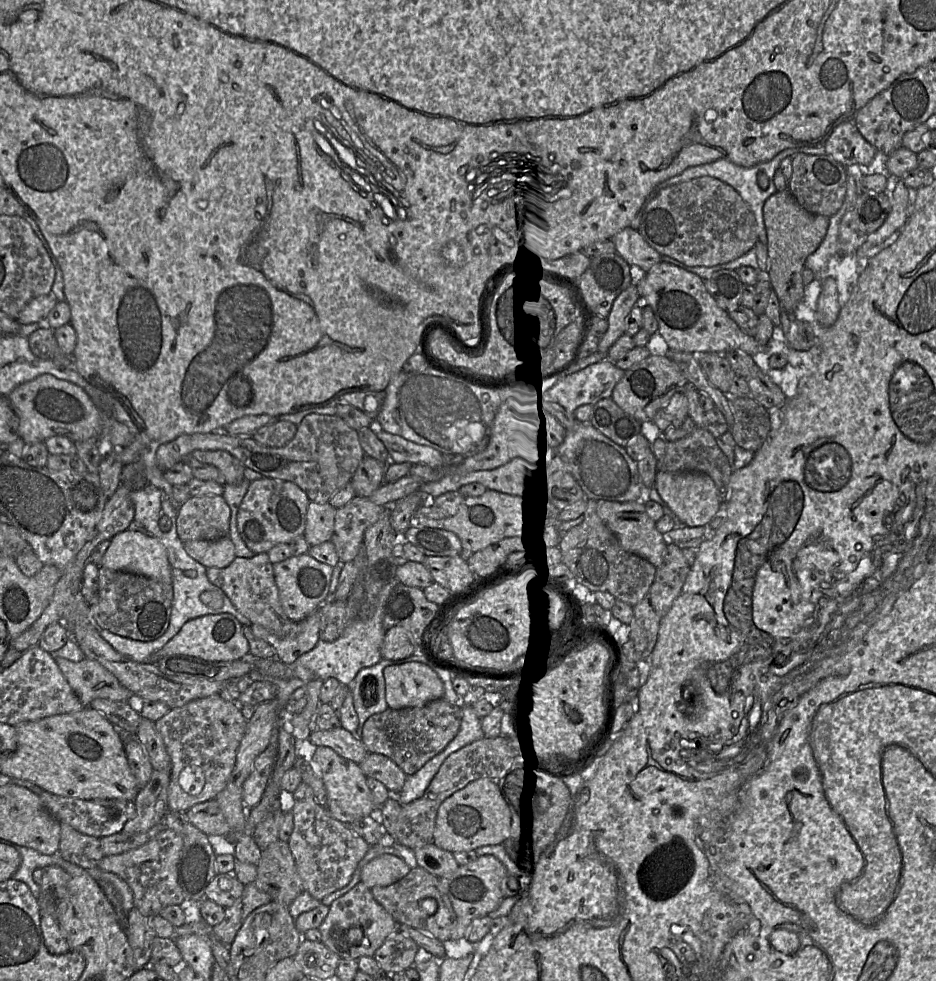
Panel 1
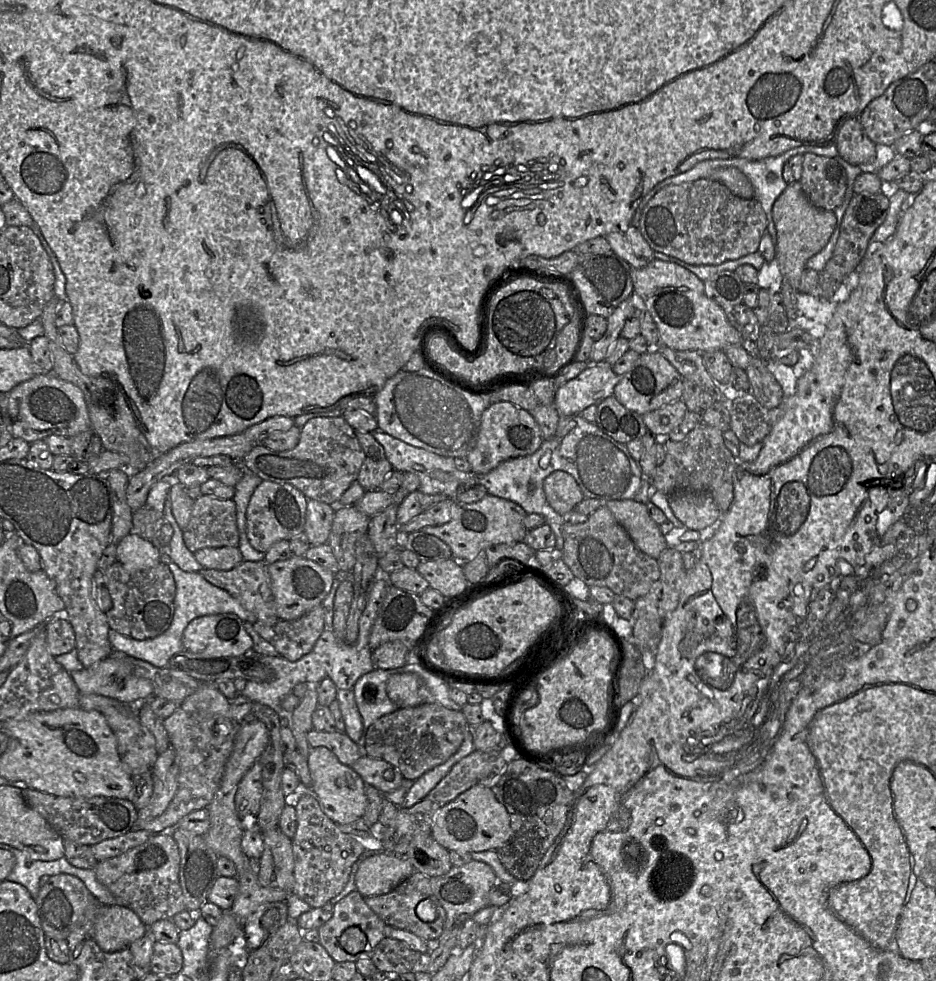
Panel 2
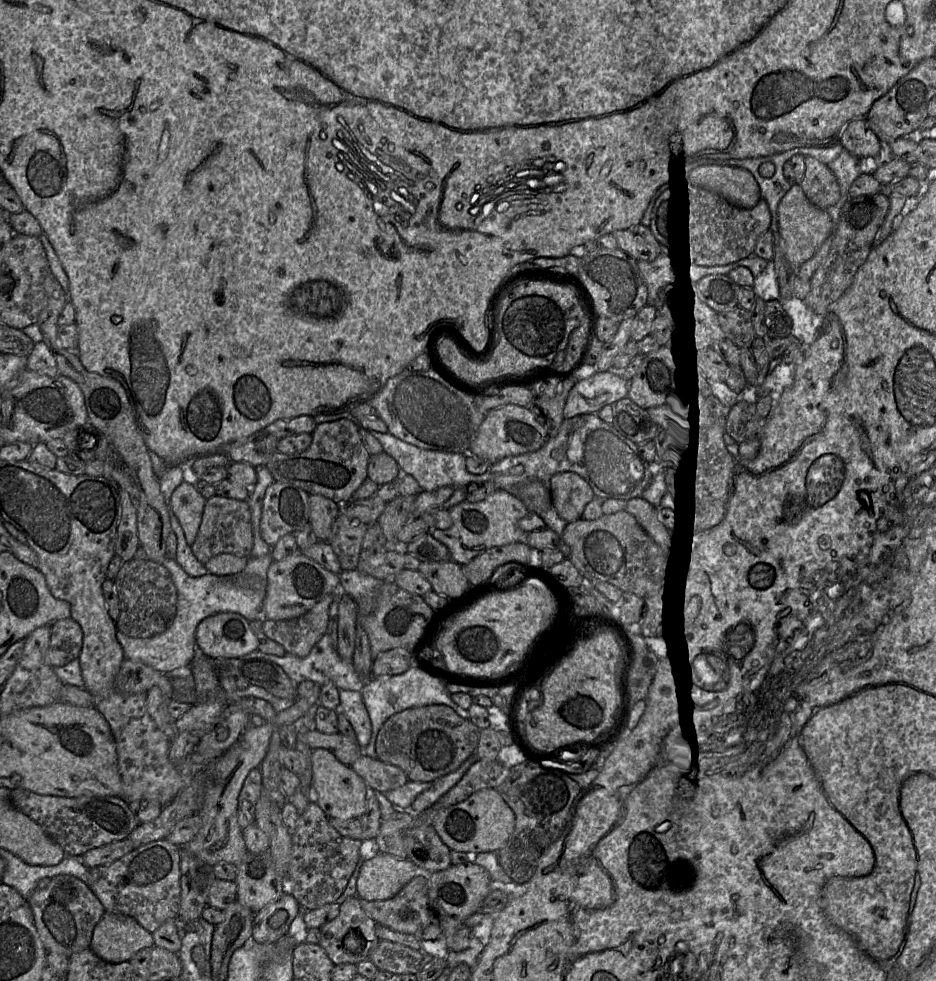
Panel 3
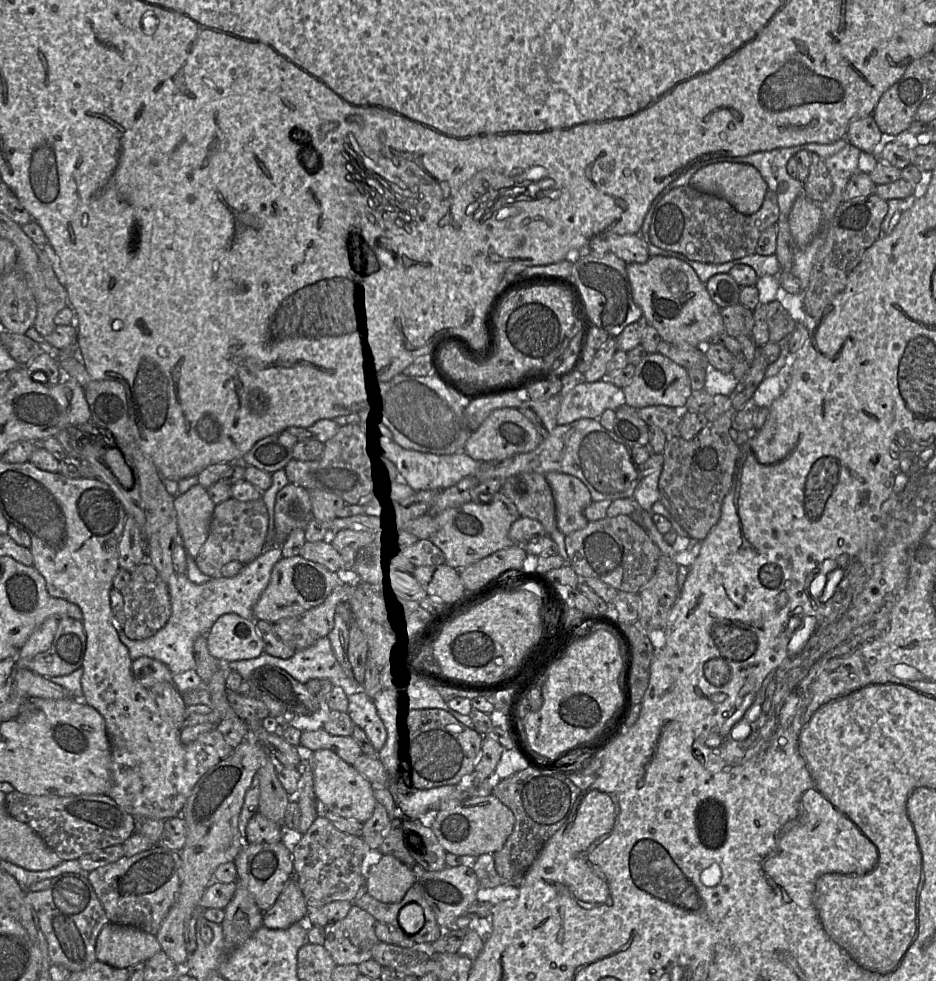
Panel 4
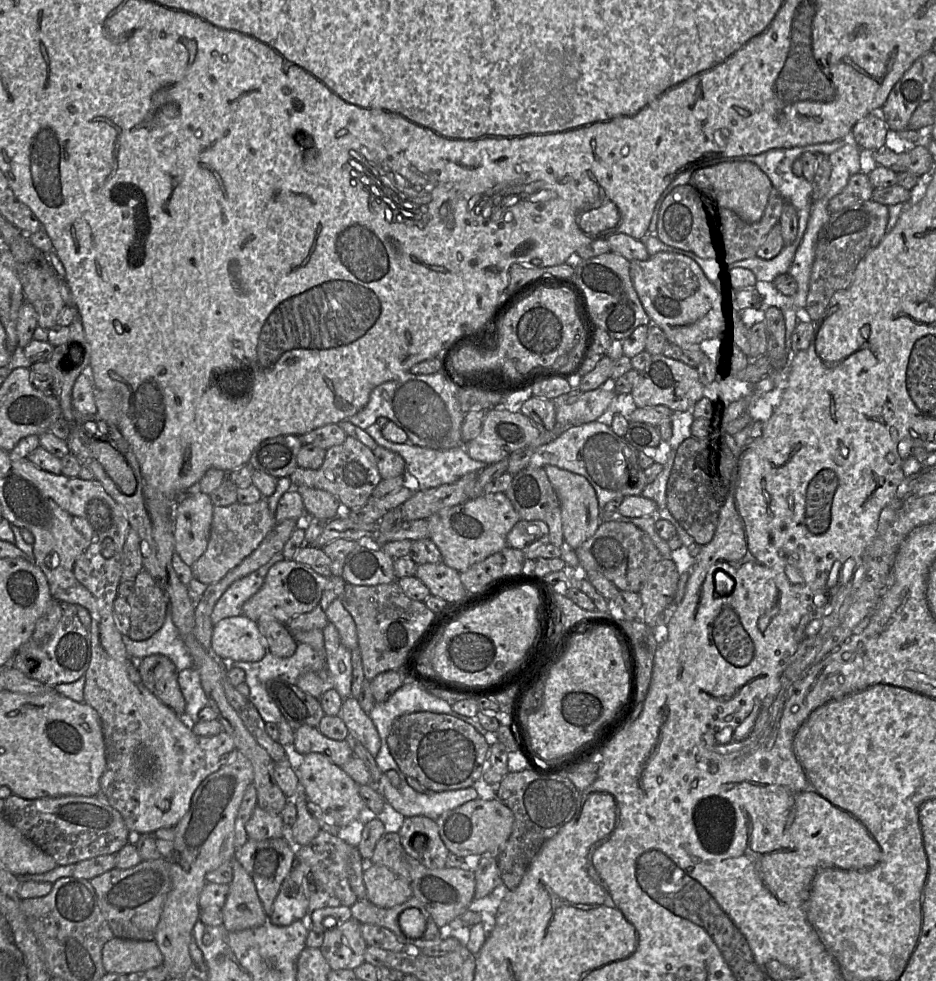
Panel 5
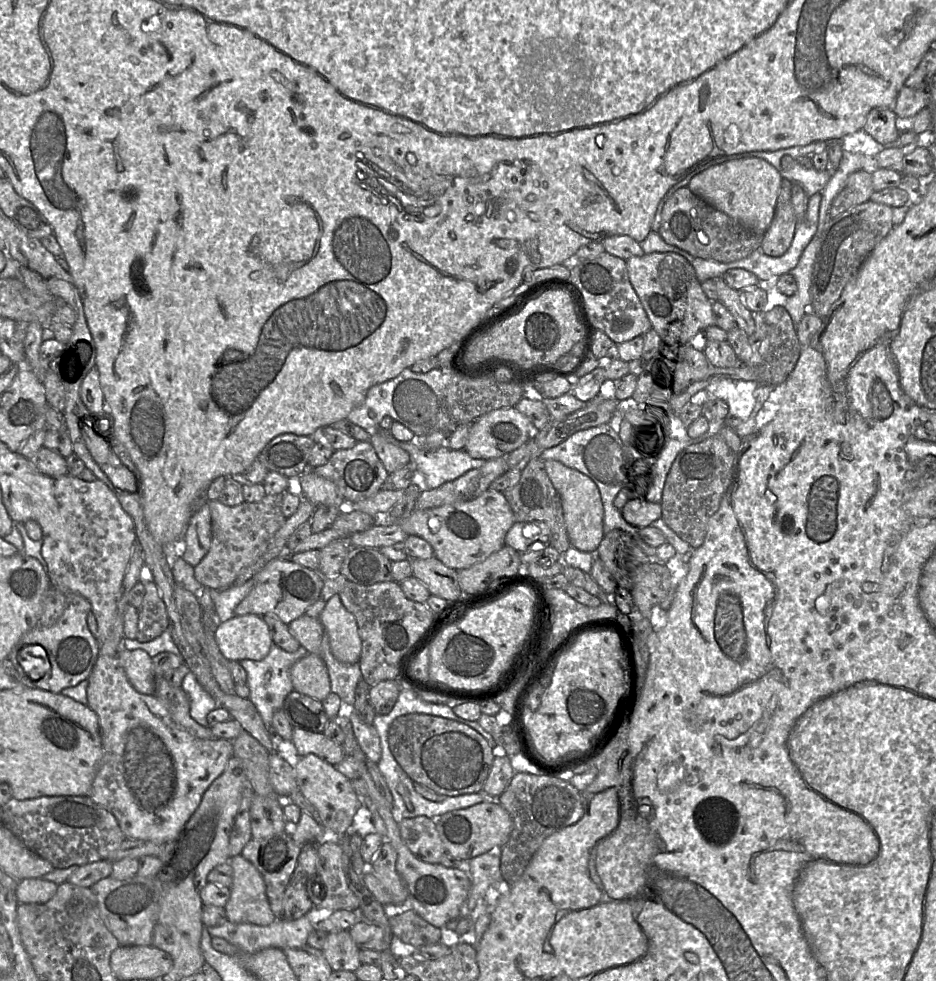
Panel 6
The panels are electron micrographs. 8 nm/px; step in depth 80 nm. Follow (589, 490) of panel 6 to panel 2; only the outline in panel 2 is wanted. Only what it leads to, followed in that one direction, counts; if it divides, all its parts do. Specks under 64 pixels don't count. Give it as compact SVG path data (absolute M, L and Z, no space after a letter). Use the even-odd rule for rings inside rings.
M565 471L548 475L544 480L544 492L549 505L562 516L585 498L574 477Z

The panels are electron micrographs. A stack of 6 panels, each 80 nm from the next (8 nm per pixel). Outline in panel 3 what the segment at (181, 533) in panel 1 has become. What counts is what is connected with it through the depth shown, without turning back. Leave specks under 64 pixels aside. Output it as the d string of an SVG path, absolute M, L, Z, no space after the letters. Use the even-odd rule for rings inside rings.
M217 495L206 500L197 536L190 546L192 553L202 565L210 558L223 553L249 558L253 543L251 511L247 501Z

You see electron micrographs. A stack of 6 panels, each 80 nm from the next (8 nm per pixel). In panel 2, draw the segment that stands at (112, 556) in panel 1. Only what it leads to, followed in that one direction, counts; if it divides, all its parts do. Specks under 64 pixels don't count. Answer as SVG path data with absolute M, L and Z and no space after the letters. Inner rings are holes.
M130 533L116 544L117 561L135 569L147 569L161 562L162 552L149 541Z

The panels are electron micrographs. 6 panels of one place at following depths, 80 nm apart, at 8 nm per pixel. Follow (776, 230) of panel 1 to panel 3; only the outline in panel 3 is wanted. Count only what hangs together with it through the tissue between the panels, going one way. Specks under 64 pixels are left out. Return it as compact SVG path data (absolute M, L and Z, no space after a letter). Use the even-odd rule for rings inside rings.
M793 184L778 204L779 246L792 271L798 272L800 266L819 250L832 232L832 219L829 213L814 206L804 194L801 186Z

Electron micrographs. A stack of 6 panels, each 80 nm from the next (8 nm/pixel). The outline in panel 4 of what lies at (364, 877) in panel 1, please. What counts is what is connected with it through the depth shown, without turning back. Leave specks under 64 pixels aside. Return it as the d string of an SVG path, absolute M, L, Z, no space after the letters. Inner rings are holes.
M381 856L376 863L366 869L363 891L382 903L400 902L406 893L414 887L416 872L417 866L414 869L410 869L400 864L392 857Z

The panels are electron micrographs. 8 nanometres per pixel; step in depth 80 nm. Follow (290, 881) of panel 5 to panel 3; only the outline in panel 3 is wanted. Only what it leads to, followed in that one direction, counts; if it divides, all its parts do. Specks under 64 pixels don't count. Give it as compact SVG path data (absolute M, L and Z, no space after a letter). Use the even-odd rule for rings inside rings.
M284 893L278 900L254 914L252 940L260 944L277 942L288 935L291 924L301 909L291 893Z

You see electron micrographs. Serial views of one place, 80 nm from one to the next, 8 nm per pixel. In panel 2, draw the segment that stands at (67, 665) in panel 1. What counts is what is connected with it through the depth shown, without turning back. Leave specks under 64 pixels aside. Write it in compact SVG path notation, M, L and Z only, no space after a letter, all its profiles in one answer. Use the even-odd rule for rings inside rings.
M106 658L88 668L70 673L80 693L113 698L122 704L150 700L153 685L150 680L134 675L129 663Z

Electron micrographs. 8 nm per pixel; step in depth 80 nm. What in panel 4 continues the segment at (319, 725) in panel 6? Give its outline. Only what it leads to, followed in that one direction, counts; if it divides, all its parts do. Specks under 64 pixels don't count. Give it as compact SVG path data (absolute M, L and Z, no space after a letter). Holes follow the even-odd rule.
M264 665L255 669L247 683L280 703L294 717L309 717L320 708L320 701L305 684L277 666Z

